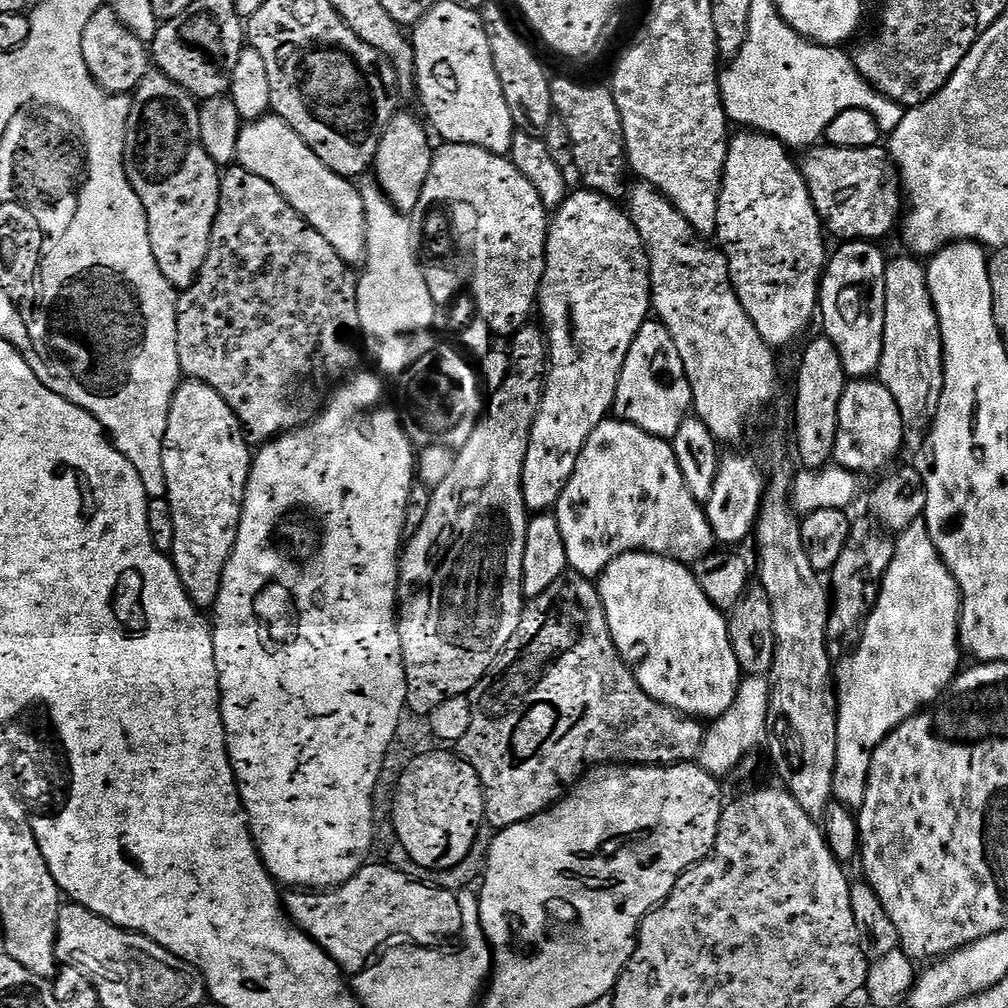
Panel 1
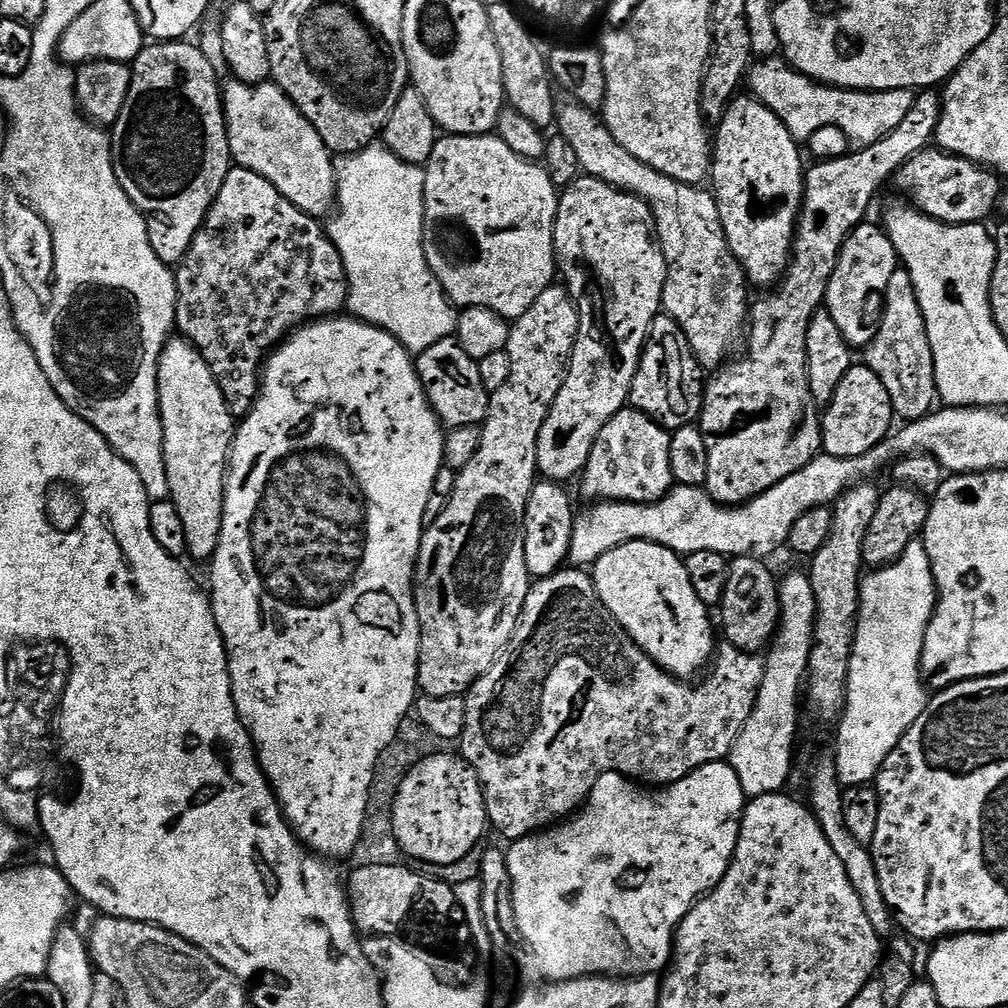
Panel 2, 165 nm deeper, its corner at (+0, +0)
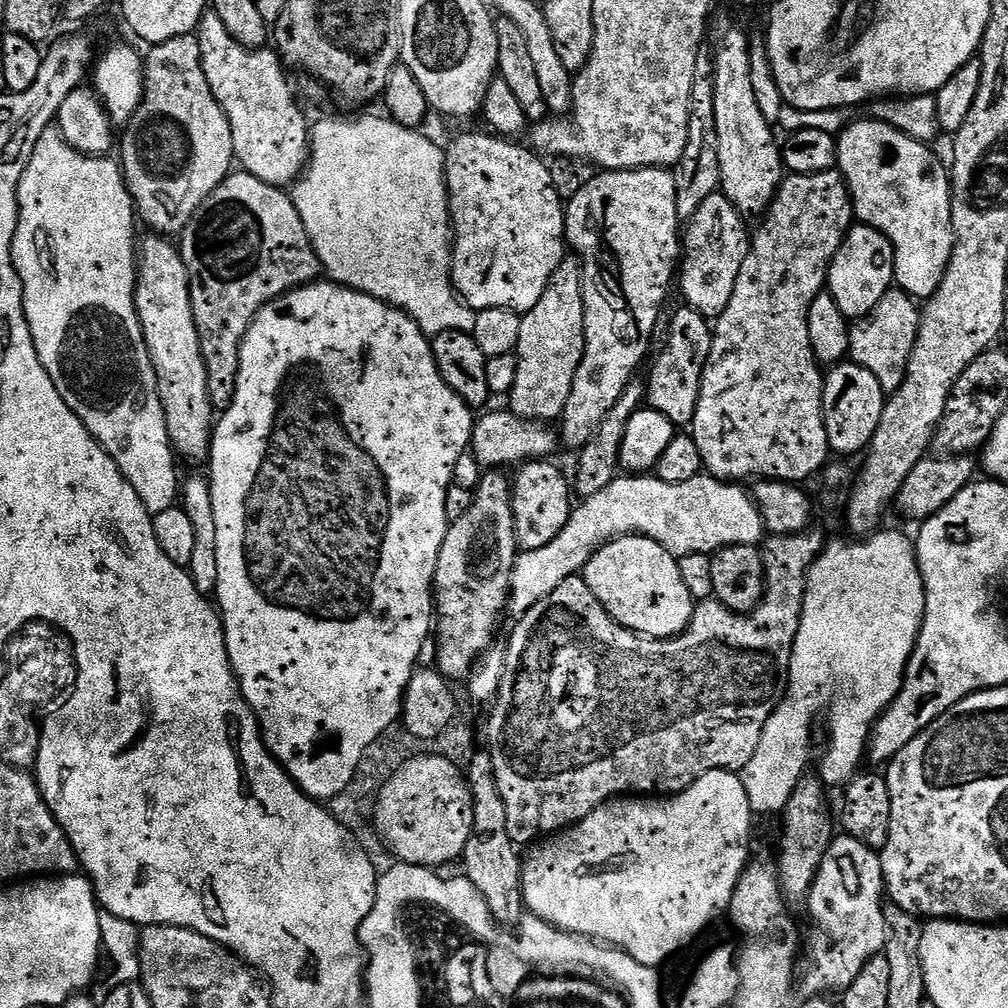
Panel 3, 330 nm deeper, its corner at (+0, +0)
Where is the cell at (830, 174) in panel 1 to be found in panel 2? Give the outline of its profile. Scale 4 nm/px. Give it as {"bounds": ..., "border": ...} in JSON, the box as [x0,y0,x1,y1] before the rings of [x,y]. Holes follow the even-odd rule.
{"bounds":[894,146,1002,226],"border":[[[929,146],[914,154],[914,158],[910,158],[898,169],[894,177],[895,184],[898,191],[905,192],[913,200],[909,201],[923,215],[943,224],[959,226],[987,221],[987,216],[995,210],[1000,200],[1002,180],[981,165]]]}

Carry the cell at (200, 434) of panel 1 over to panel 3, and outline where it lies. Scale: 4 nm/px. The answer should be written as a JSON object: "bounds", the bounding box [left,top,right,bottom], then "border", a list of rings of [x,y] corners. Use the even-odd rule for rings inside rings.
{"bounds":[137,234,214,461],"border":[[[148,234],[145,240],[143,237],[138,248],[137,308],[140,314],[140,325],[144,331],[144,341],[148,347],[150,358],[156,367],[158,390],[162,398],[162,410],[166,414],[168,438],[175,455],[181,461],[207,461],[212,451],[212,436],[214,433],[212,395],[208,389],[206,362],[202,358],[202,346],[198,342],[198,330],[194,322],[192,283],[188,280],[188,271],[184,265],[184,259],[180,257],[180,249],[175,243],[172,243],[171,239],[160,234]]]}

